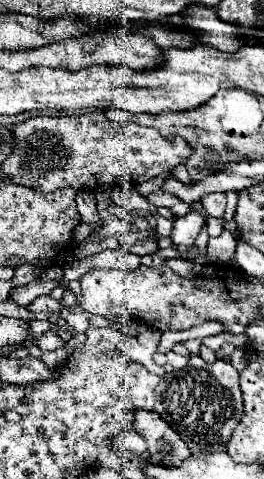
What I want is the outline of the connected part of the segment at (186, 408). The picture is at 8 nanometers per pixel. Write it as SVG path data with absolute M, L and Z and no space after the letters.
M190 355L190 363L184 369L170 369L158 383L154 411L176 429L192 453L224 453L232 429L240 425L244 413L238 375L224 359L206 363L200 355Z

